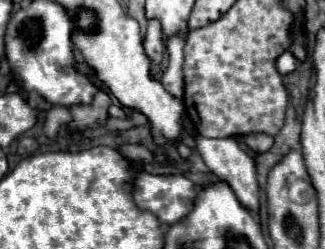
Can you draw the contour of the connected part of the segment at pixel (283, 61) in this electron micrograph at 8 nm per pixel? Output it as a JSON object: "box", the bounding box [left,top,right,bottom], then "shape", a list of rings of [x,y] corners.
{"box":[277,52,297,76],"shape":[[[285,52],[285,54],[281,54],[281,56],[277,58],[277,70],[279,70],[279,74],[283,74],[283,76],[293,74],[293,72],[297,70],[297,60],[293,58],[291,52]]]}

